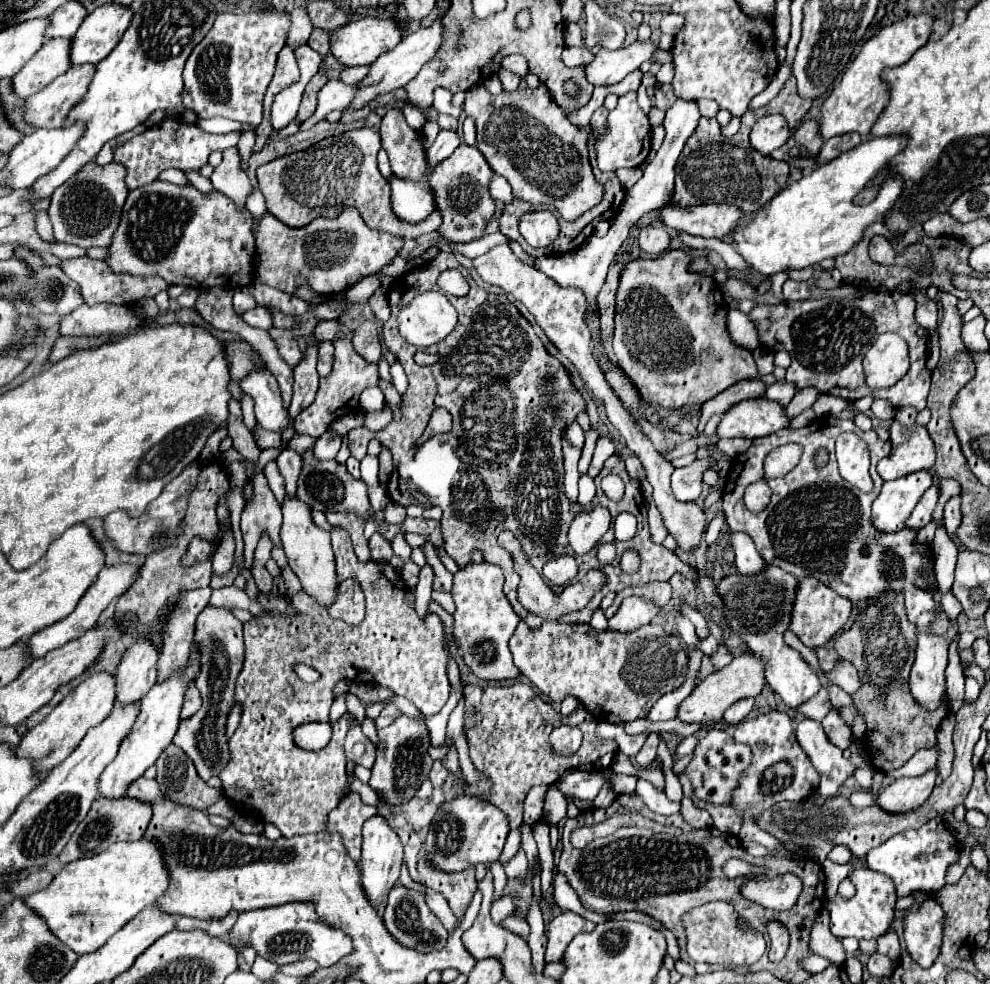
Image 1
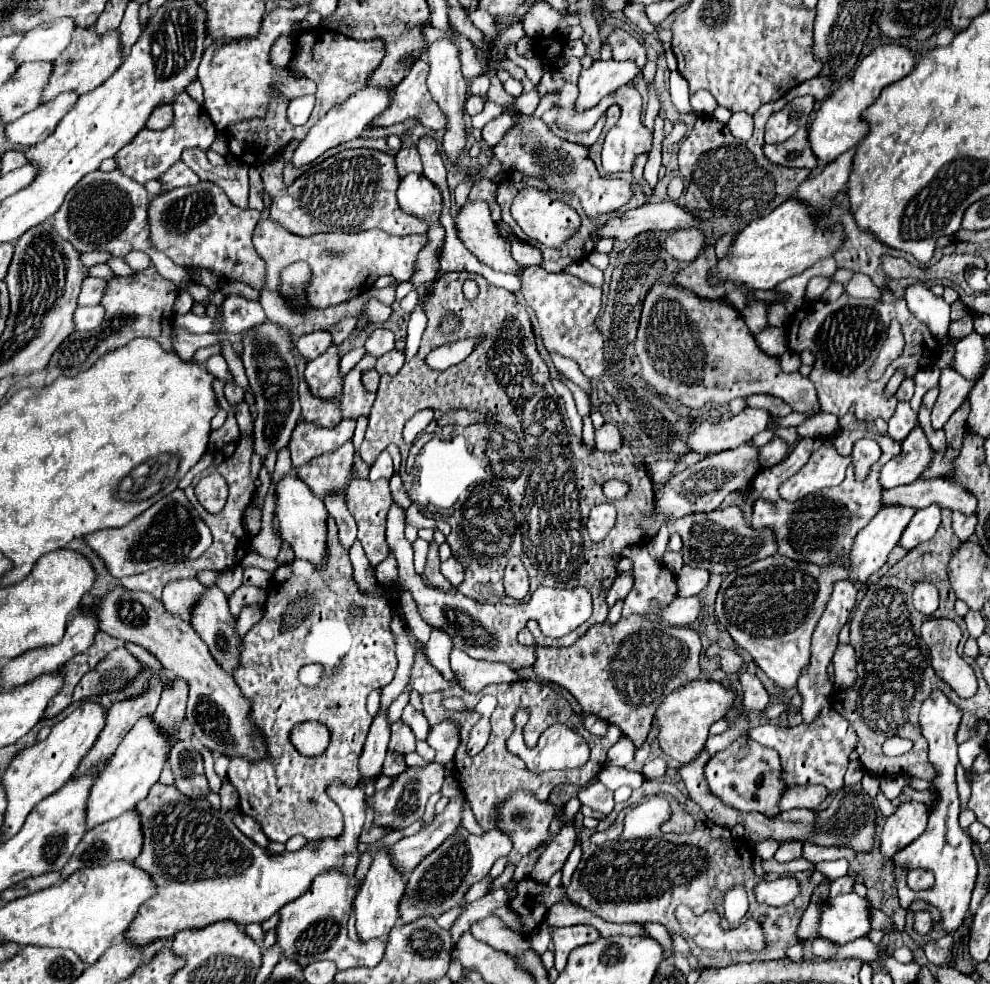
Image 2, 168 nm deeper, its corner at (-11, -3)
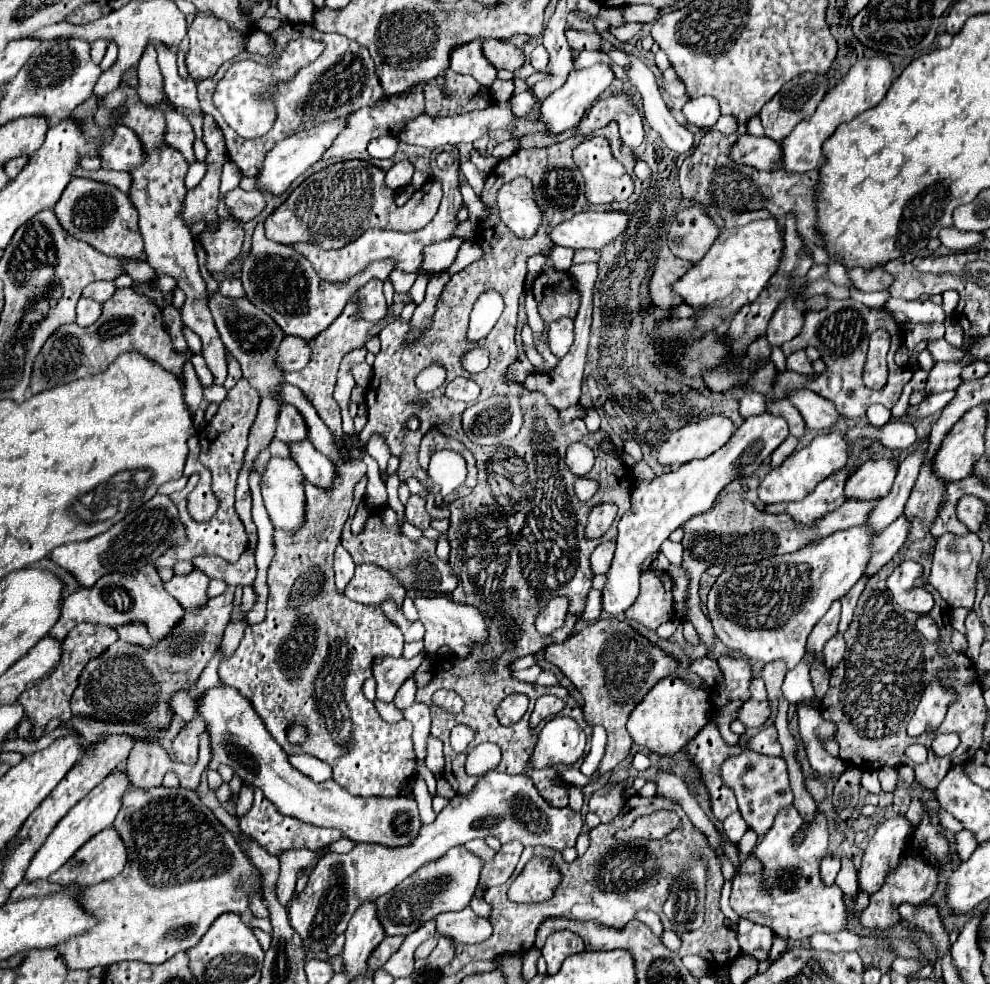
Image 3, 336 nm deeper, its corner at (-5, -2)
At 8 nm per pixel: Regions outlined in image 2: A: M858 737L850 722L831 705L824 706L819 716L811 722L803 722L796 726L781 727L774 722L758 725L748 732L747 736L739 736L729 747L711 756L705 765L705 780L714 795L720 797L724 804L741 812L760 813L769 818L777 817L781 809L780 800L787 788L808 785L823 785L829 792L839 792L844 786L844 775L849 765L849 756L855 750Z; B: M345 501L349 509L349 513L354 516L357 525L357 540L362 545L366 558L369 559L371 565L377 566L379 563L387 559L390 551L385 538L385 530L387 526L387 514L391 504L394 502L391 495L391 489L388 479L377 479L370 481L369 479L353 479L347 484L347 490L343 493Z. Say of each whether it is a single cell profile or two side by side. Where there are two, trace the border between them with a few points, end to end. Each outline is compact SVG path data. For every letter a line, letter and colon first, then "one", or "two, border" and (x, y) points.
A: two, border (746, 736), (777, 752), (781, 777), (787, 787)
B: one

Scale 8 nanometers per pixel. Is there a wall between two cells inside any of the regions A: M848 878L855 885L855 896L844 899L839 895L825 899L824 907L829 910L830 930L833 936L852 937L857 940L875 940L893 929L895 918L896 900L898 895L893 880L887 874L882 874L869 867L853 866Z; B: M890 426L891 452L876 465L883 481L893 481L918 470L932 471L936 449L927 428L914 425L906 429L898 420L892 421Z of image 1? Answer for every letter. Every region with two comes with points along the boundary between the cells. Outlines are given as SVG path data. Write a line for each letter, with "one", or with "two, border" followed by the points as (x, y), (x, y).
A: one
B: one

